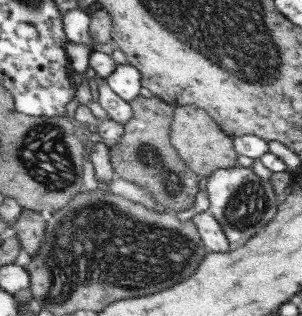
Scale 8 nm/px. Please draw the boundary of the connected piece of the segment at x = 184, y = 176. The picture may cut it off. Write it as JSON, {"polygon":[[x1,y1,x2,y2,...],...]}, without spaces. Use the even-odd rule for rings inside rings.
{"polygon":[[156,95,148,99,139,96,130,103,134,111,133,119,125,124,125,135,112,153,118,177,150,189,169,213,190,208,200,192,201,177,190,169,171,142,176,107]]}

